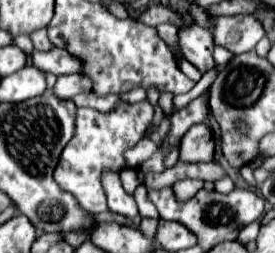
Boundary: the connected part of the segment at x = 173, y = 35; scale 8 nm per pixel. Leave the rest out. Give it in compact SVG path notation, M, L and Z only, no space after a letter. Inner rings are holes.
M168 23L158 25L156 29L158 29L160 37L166 41L166 45L168 45L168 47L172 47L172 49L174 49L174 53L176 53L180 59L184 59L184 55L180 53L180 47L178 47L178 29L176 29L174 25L168 25Z

